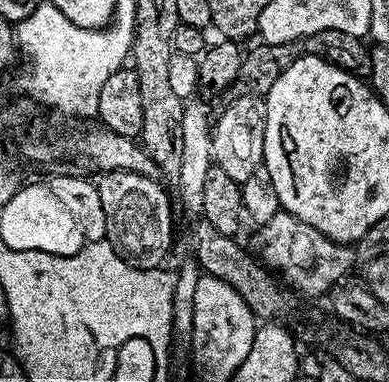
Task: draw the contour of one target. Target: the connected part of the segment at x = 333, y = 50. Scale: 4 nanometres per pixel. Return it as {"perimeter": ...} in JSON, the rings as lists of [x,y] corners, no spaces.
{"perimeter":[[[323,30],[314,36],[306,36],[303,43],[300,40],[292,40],[290,44],[266,44],[258,43],[258,48],[253,48],[244,53],[239,66],[239,74],[237,75],[237,84],[262,84],[266,89],[275,86],[275,78],[279,78],[279,74],[283,74],[283,70],[287,70],[287,66],[291,66],[291,62],[295,62],[303,55],[320,56],[329,64],[335,64],[343,69],[344,72],[351,72],[358,78],[371,77],[371,51],[365,48],[366,41],[360,36],[352,36],[351,34],[343,34],[343,30]]]}

